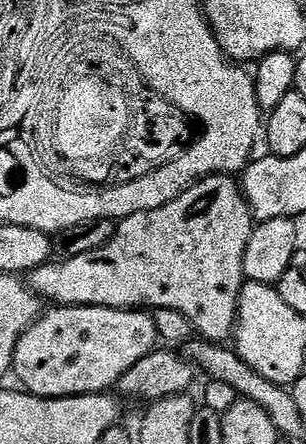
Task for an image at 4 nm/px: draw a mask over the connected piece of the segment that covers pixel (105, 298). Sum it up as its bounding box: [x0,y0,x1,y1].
[27,175,255,343]

